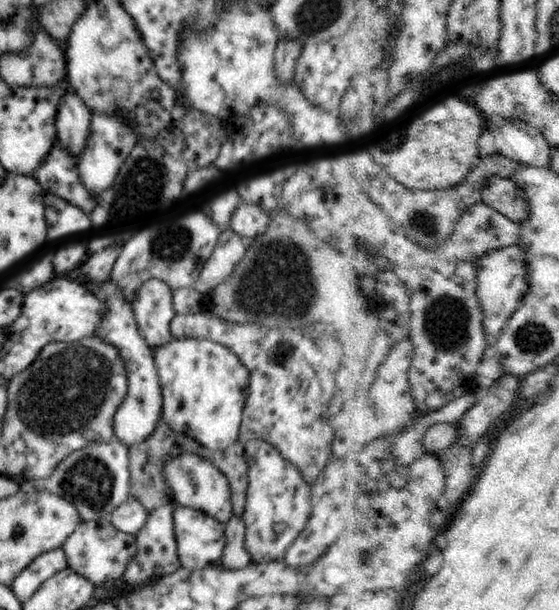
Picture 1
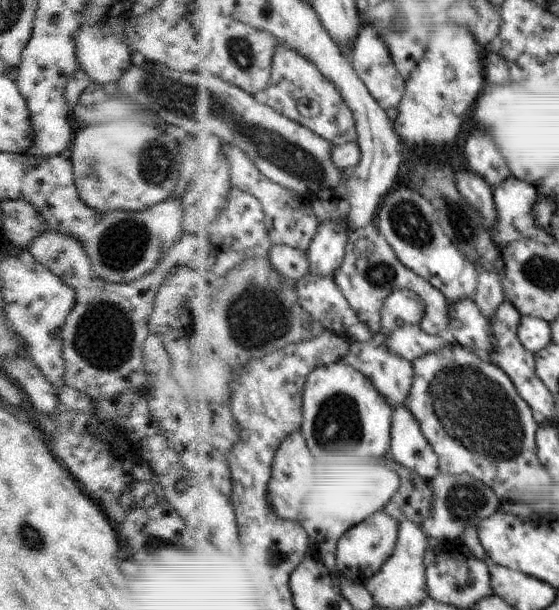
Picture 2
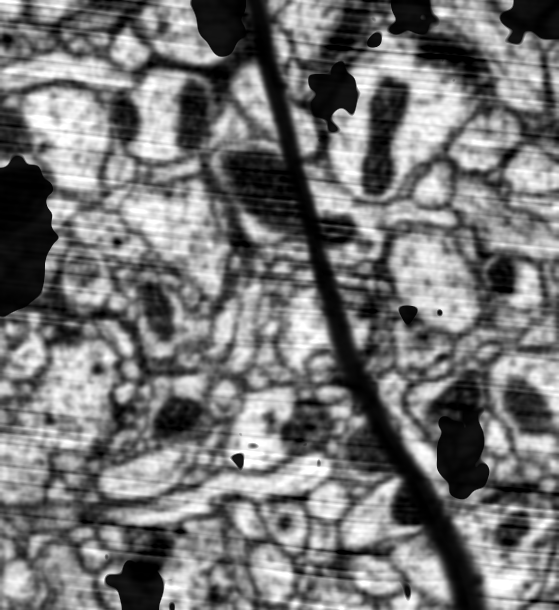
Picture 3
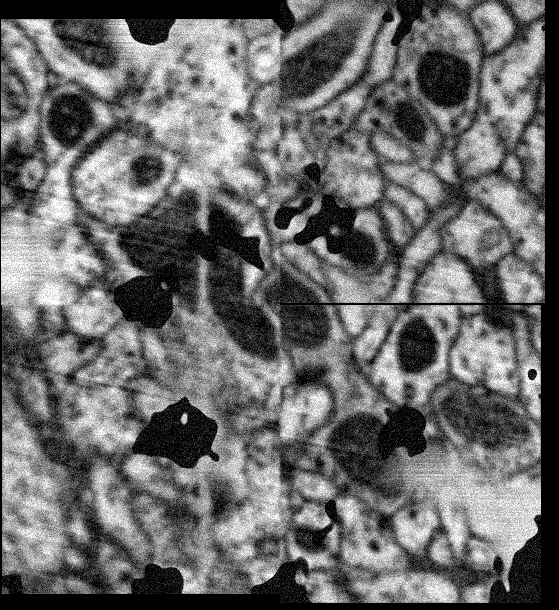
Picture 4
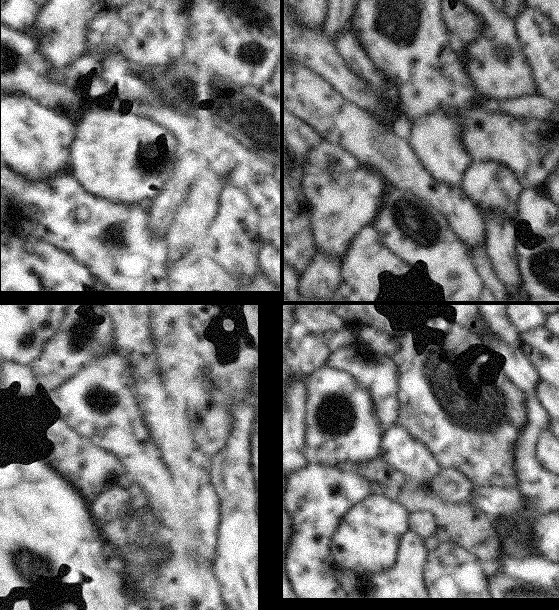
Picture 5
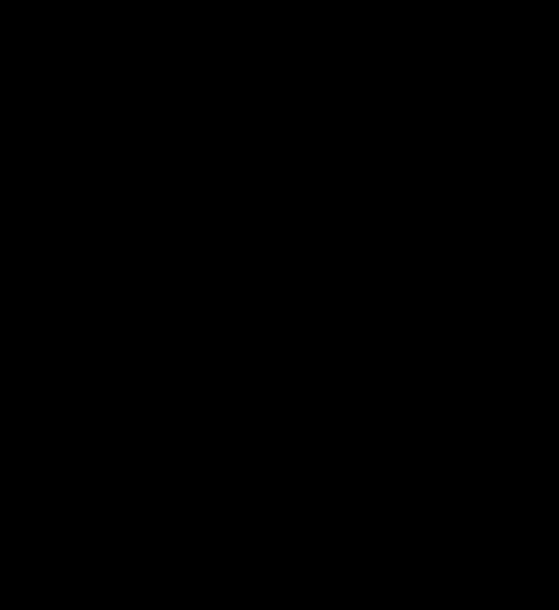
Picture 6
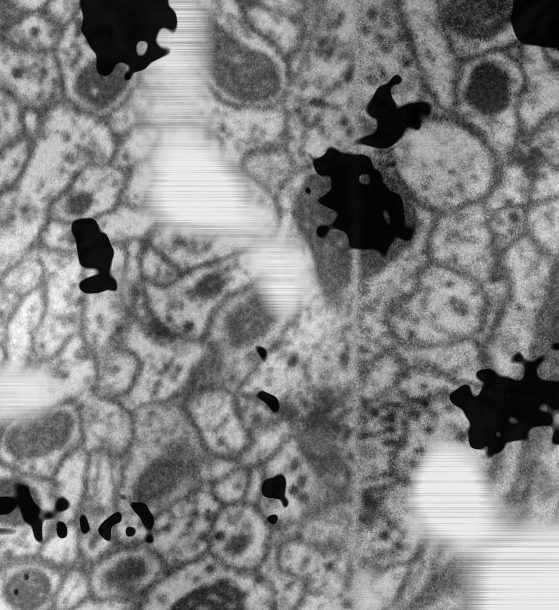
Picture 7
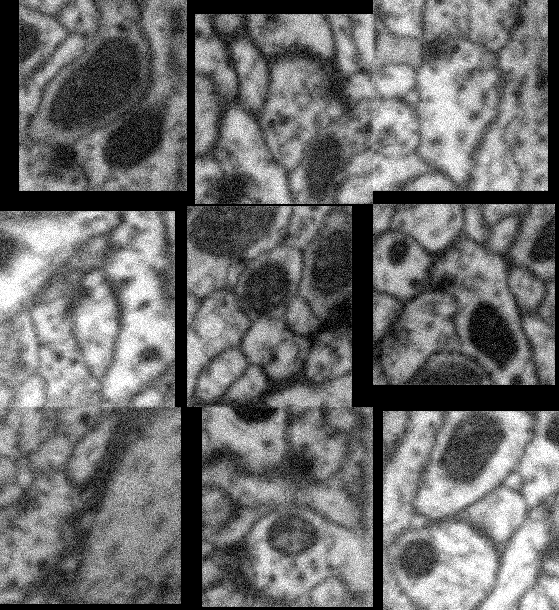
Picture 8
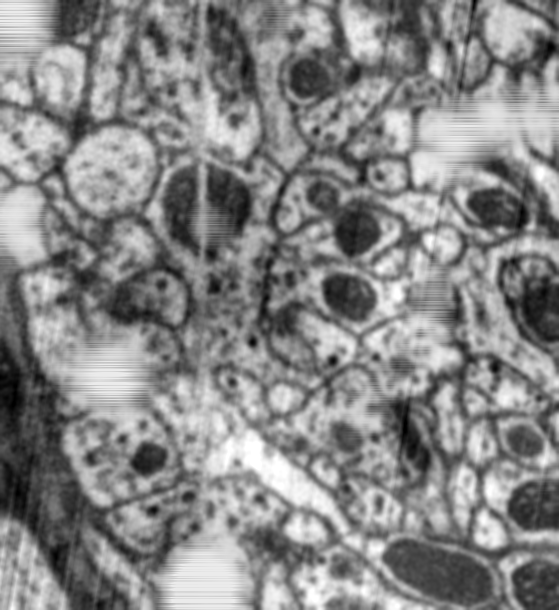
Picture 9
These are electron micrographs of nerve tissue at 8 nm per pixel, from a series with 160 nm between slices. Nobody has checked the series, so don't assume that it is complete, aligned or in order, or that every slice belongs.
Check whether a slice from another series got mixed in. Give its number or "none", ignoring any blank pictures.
3

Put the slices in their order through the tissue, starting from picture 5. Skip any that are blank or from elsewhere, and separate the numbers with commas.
5, 2, 1, 8, 4, 7, 9

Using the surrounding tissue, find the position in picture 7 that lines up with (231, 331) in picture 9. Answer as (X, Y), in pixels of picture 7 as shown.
(327, 331)

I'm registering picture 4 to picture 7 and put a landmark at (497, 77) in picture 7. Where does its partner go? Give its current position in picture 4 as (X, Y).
(62, 96)

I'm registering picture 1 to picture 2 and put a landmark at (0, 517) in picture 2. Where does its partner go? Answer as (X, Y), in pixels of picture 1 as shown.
(556, 512)

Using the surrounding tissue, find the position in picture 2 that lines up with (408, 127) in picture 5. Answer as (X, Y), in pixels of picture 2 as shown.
(404, 132)

